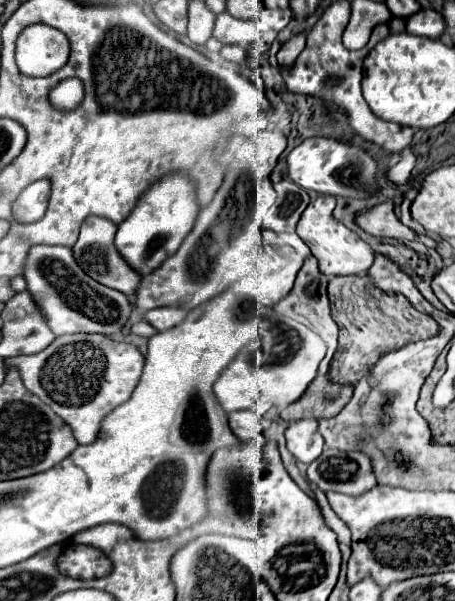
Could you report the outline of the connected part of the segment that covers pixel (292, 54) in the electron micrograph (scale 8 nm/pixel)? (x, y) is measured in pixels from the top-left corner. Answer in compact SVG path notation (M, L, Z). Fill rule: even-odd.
M299 33L281 45L281 49L277 53L277 61L281 67L291 67L295 63L299 53L305 49L305 39L307 39L305 33Z

